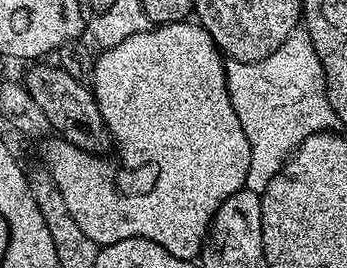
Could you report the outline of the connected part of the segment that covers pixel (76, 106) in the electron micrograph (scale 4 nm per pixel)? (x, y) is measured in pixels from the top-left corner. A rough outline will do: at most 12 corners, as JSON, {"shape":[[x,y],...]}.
{"shape":[[33,62],[24,88],[59,138],[92,155],[114,140],[96,98],[59,65]]}

